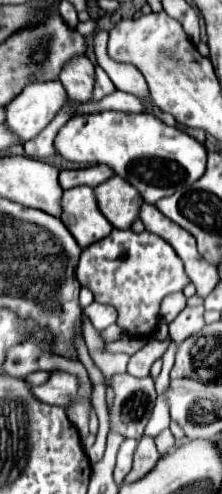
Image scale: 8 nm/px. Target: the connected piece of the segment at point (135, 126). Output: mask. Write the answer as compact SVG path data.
M98 111L72 117L58 133L58 153L76 163L106 163L116 175L132 183L146 203L156 203L176 191L176 185L192 185L206 171L206 149L194 137L168 127L154 115Z

